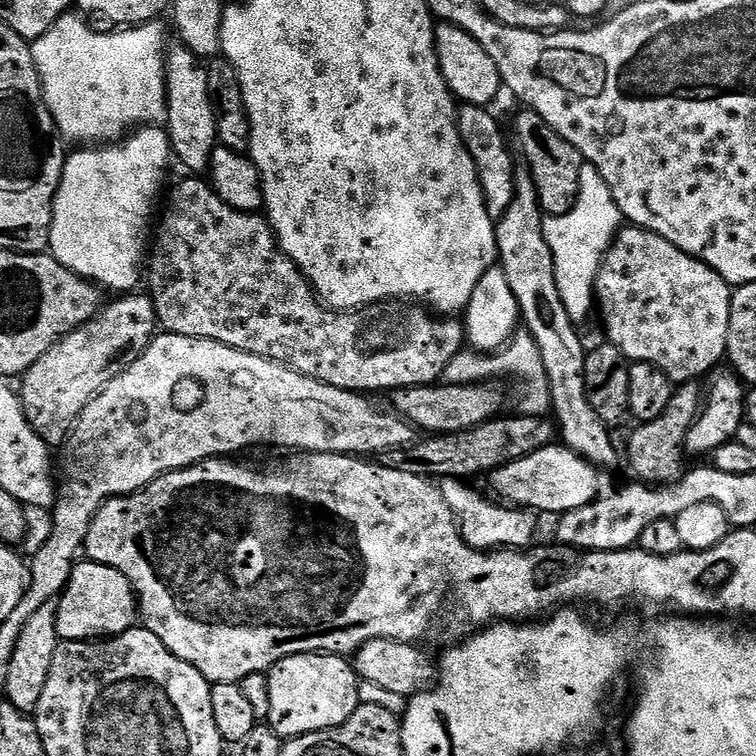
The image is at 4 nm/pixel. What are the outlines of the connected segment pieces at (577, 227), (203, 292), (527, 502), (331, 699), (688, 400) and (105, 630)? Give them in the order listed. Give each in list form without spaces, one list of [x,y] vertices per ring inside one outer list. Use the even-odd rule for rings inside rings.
[[[586,162],[582,166],[580,187],[574,193],[572,209],[561,216],[544,216],[543,219],[546,242],[553,251],[554,270],[562,302],[574,324],[583,325],[588,311],[594,308],[594,289],[600,264],[622,227],[620,207],[614,202],[610,186],[606,186],[602,174],[598,174],[593,164]]]
[[[188,179],[192,180],[182,181],[172,193],[167,193],[168,205],[163,205],[146,264],[147,291],[163,331],[217,340],[286,364],[324,384],[361,394],[433,385],[447,373],[452,359],[461,355],[460,347],[466,344],[465,325],[456,318],[437,318],[415,302],[390,300],[370,308],[357,308],[353,313],[329,310],[320,303],[295,262],[280,249],[276,234],[263,215],[240,212],[222,202],[211,186],[200,181],[203,179]]]
[[[559,443],[549,448],[538,450],[518,462],[510,462],[491,473],[492,488],[501,496],[505,505],[515,506],[520,510],[531,510],[533,513],[556,512],[563,514],[578,510],[601,495],[601,469]]]
[[[307,652],[278,662],[267,673],[270,710],[267,723],[281,738],[305,736],[324,728],[337,728],[354,714],[360,703],[356,669],[343,656]]]
[[[695,383],[681,384],[675,389],[667,404],[666,410],[658,414],[658,418],[645,420],[635,425],[632,437],[628,440],[628,452],[626,448],[626,460],[636,467],[636,472],[641,481],[653,486],[671,484],[673,480],[680,479],[684,475],[685,465],[680,465],[680,448],[685,447],[688,432],[694,427],[696,417],[702,411],[702,392],[696,389]]]
[[[80,562],[73,567],[72,576],[64,585],[56,608],[56,629],[61,640],[95,640],[120,636],[133,627],[137,620],[136,597],[123,574],[105,564],[91,562]]]

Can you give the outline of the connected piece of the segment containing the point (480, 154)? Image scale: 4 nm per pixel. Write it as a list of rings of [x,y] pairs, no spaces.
[[[464,104],[459,109],[456,117],[456,125],[462,134],[462,142],[470,154],[470,158],[476,163],[476,173],[482,186],[482,194],[486,202],[486,210],[492,221],[497,222],[506,214],[507,207],[514,200],[515,174],[517,161],[512,161],[512,152],[504,141],[504,132],[500,124],[488,113],[487,107],[479,104]]]

